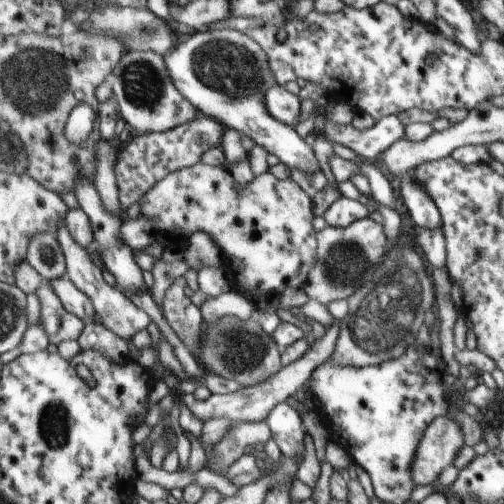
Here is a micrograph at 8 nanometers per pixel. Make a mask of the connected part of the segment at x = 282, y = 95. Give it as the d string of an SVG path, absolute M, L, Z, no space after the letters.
M274 86L265 93L265 106L279 122L296 126L301 120L301 101L282 86Z

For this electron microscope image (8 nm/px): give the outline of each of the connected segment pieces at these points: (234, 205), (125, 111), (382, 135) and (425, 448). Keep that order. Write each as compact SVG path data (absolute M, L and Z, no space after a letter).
M197 163L193 166L168 174L152 186L140 199L139 217L155 223L157 232L189 238L196 232L204 232L221 251L221 256L235 292L254 297L261 293L278 297L286 288L299 288L306 282L308 272L316 261L316 232L312 228L314 212L312 200L298 184L278 179L270 172L256 176L249 184L238 185L225 166L208 166Z
M153 51L124 54L109 80L121 117L126 121L126 127L135 135L173 130L179 125L196 120L200 115L197 108L177 90L173 80L169 78L164 56Z
M389 115L376 121L367 130L355 130L351 124L334 127L326 122L325 128L313 131L312 134L323 133L330 142L338 143L352 149L368 161L375 161L379 153L386 151L395 141L405 138L405 126L397 115Z
M446 416L436 418L426 428L412 464L416 486L434 482L443 468L453 464L453 458L464 444L463 433L455 421Z

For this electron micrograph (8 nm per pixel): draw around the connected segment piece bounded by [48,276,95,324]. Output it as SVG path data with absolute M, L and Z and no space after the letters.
M66 276L48 281L48 284L58 296L67 313L76 316L84 324L94 321L95 311L92 300L78 290Z

